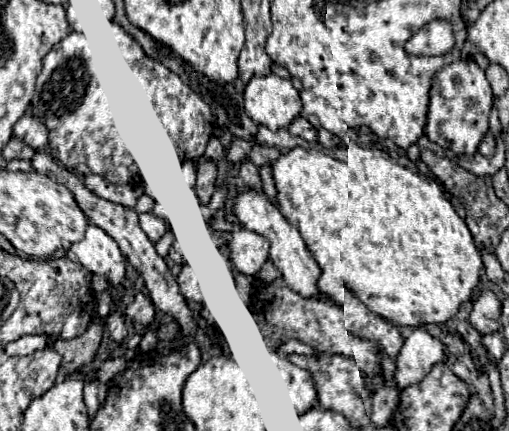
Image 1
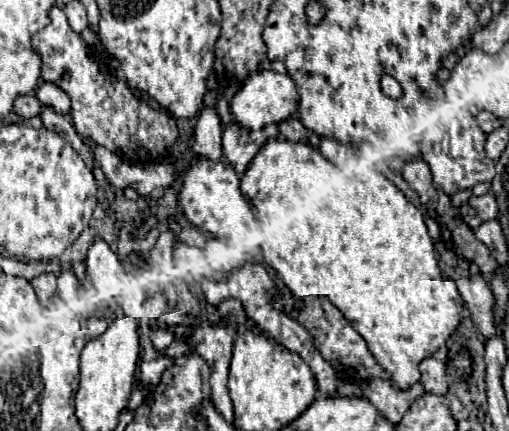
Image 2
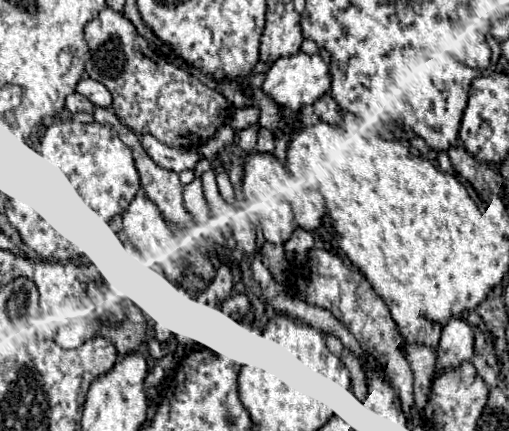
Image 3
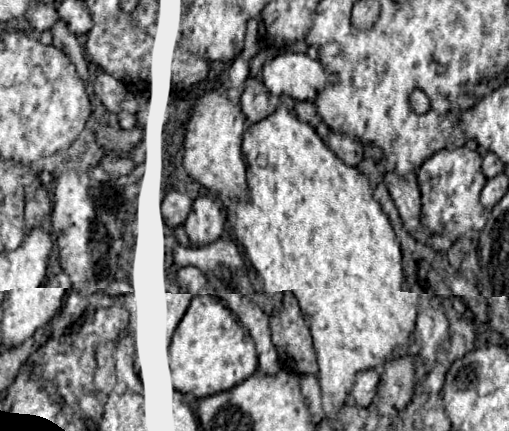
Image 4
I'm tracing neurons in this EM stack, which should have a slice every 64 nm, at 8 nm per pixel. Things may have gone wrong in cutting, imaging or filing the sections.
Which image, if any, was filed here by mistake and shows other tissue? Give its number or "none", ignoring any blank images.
none

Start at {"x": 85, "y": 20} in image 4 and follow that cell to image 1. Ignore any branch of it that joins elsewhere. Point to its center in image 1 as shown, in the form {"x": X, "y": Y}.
{"x": 37, "y": 137}

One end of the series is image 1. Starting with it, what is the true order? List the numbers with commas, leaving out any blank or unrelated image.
1, 3, 2, 4

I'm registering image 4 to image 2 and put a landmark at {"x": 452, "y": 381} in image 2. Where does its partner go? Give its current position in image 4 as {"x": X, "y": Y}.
{"x": 376, "y": 399}

